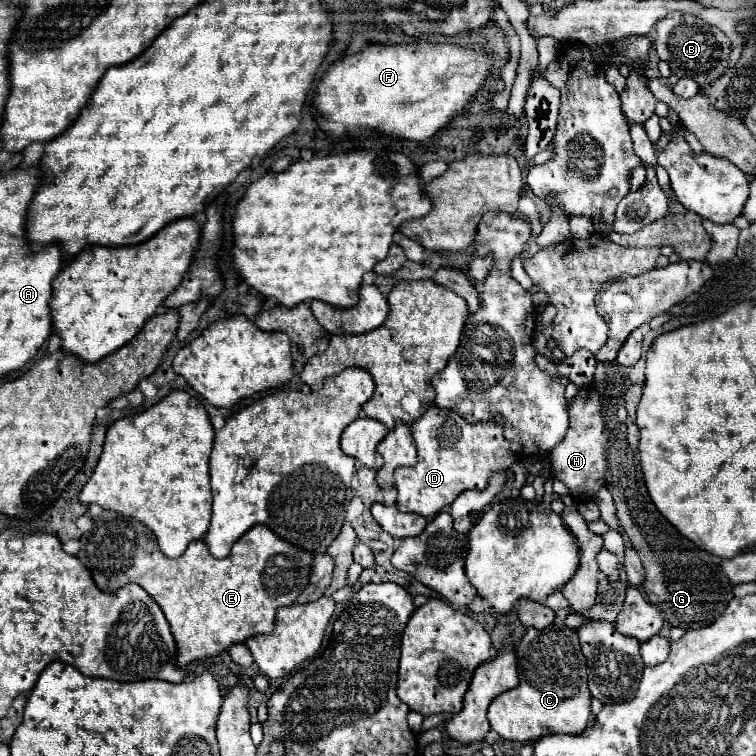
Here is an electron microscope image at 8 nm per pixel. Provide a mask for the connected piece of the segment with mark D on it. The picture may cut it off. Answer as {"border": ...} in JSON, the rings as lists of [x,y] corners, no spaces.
{"border":[[[431,405],[425,415],[411,425],[411,429],[419,463],[415,467],[399,467],[395,471],[395,487],[399,491],[397,509],[411,511],[427,519],[433,519],[449,507],[459,493],[467,489],[483,491],[493,473],[507,471],[517,459],[509,447],[509,441],[505,441],[501,417],[485,423],[467,423],[453,411]]]}

